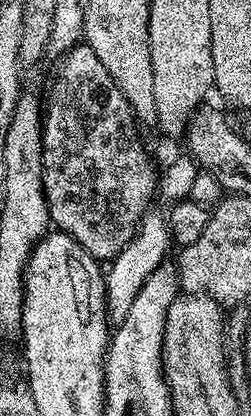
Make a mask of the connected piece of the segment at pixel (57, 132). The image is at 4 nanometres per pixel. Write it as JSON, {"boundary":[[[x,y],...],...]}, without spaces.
{"boundary":[[[87,45],[71,47],[59,60],[59,63],[60,68],[57,69],[56,76],[52,79],[52,88],[48,91],[48,99],[46,95],[42,103],[42,122],[40,124],[42,129],[42,181],[44,182],[48,217],[55,230],[62,231],[74,241],[78,241],[78,245],[82,245],[82,249],[86,249],[86,253],[90,253],[93,259],[111,261],[118,253],[122,253],[122,249],[132,240],[136,228],[140,226],[141,219],[149,210],[148,202],[151,201],[152,195],[154,199],[158,191],[158,167],[152,164],[152,159],[148,156],[143,141],[140,140],[141,128],[137,124],[126,97],[122,95],[122,89],[118,89],[118,85],[114,85],[114,77],[110,77],[110,73],[106,73],[106,65],[102,65],[102,61],[98,61],[98,57],[94,57],[94,49],[90,49]]]}

